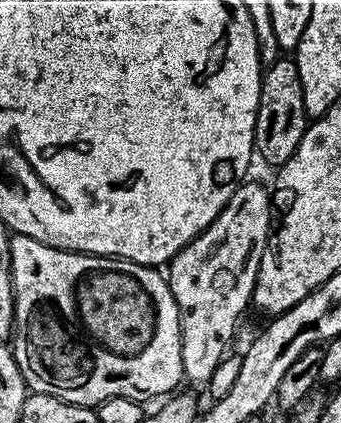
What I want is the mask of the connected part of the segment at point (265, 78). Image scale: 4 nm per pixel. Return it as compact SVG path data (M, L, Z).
M279 57L262 73L260 101L254 126L254 150L257 158L271 163L274 169L283 167L296 153L308 126L308 116L304 109L304 93L300 85L300 69L293 58Z

